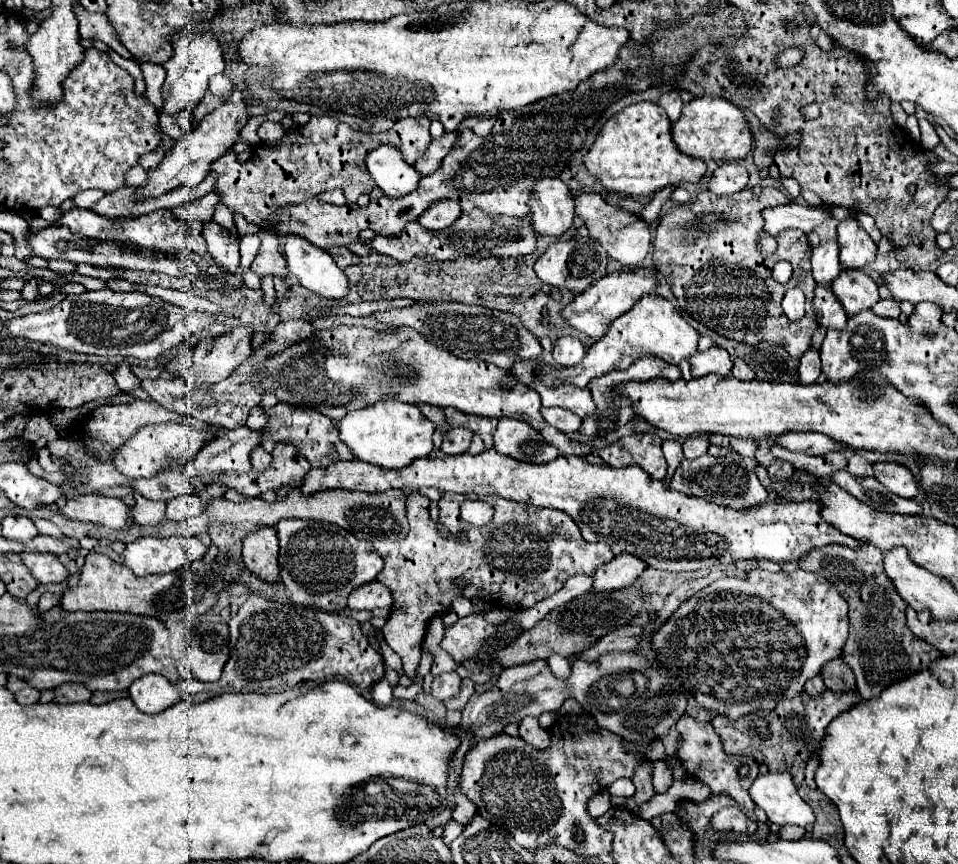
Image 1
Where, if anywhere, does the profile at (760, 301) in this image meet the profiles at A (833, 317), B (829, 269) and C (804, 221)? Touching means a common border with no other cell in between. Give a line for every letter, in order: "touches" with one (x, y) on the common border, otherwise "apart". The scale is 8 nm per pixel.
A: touches (812, 307)
B: touches (810, 267)
C: touches (769, 207)

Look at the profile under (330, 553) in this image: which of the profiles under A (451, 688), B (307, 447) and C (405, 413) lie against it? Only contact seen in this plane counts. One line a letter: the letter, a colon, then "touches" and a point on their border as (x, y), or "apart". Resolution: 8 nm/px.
A: apart
B: apart
C: apart

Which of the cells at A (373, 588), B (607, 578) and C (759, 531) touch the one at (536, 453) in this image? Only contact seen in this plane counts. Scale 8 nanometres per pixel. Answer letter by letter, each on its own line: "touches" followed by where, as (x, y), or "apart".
A: apart
B: apart
C: touches (522, 461)

